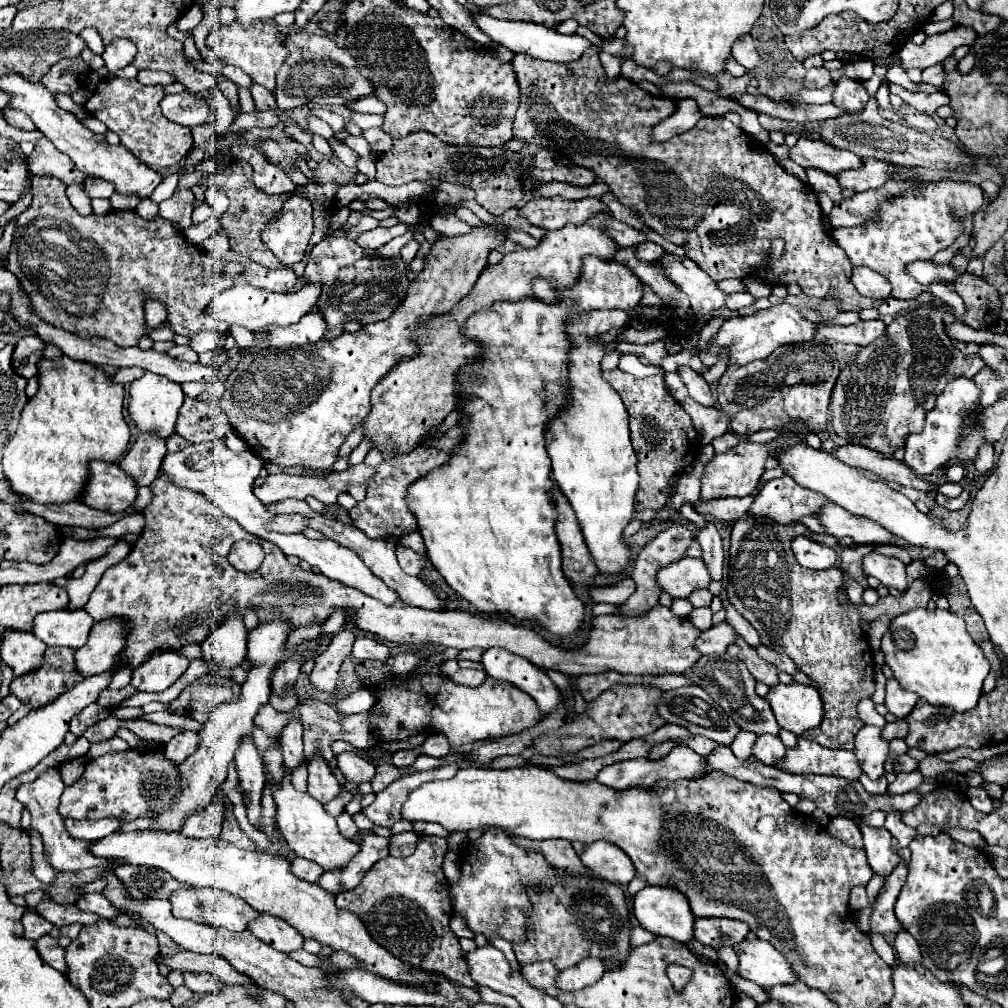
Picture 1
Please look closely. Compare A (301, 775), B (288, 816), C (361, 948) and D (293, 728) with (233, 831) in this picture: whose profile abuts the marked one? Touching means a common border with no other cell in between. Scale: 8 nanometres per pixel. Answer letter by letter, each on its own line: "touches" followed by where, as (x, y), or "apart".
A: apart
B: apart
C: touches (235, 845)
D: apart

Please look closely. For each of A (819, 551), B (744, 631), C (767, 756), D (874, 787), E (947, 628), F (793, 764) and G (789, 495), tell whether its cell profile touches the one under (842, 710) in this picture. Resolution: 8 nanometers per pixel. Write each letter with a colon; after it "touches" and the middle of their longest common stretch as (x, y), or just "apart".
A: touches (797, 560)
B: touches (747, 620)
C: apart
D: apart
E: touches (908, 610)
F: touches (824, 746)
G: touches (770, 519)

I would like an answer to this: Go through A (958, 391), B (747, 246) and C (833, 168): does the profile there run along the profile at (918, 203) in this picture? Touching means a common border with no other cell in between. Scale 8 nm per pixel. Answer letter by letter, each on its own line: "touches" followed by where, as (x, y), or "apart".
A: apart
B: touches (841, 249)
C: apart

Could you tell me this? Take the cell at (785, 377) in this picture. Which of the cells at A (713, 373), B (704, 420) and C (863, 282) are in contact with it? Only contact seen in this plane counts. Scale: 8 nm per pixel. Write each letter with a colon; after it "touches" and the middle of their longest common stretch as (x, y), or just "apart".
A: touches (724, 372)
B: touches (726, 415)
C: apart

